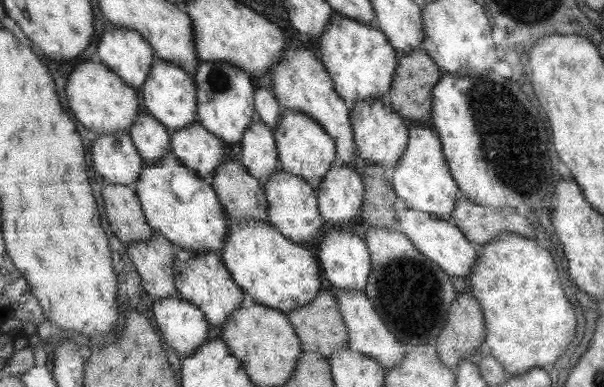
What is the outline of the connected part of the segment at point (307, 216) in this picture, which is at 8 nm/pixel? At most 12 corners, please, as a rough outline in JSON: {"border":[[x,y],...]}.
{"border":[[278,170],[263,180],[268,222],[295,243],[319,233],[316,193]]}

